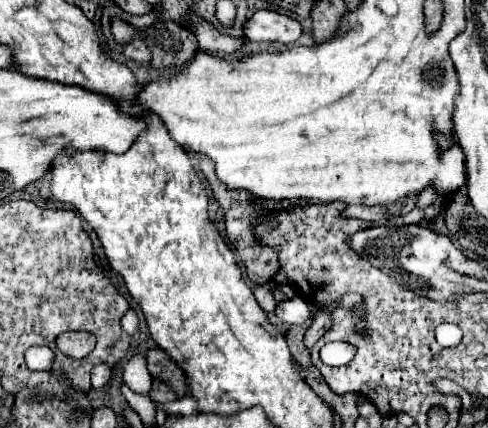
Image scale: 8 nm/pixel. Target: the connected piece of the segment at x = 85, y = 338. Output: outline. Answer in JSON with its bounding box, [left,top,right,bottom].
[56,331,96,359]

